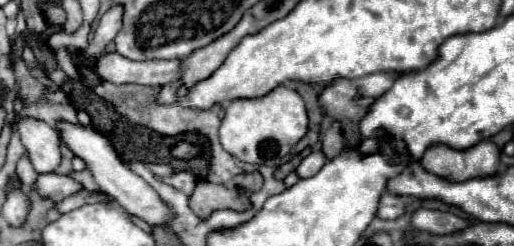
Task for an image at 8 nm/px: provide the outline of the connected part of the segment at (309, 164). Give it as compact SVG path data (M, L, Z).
M313 151L313 153L309 153L309 155L301 161L301 165L297 167L297 175L299 175L299 177L313 177L313 173L317 173L325 161L327 161L327 159L325 159L323 151Z

